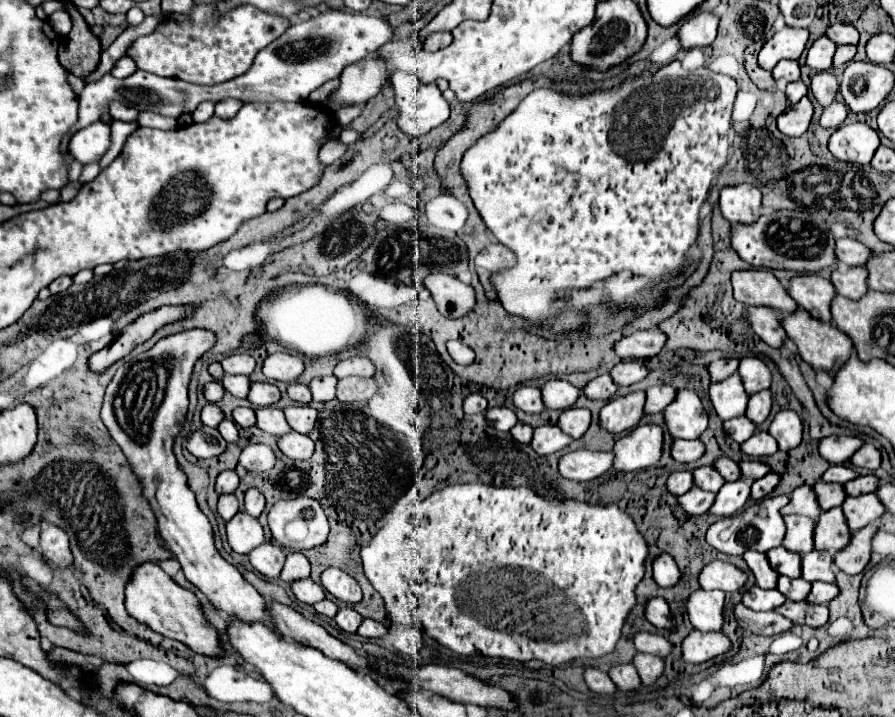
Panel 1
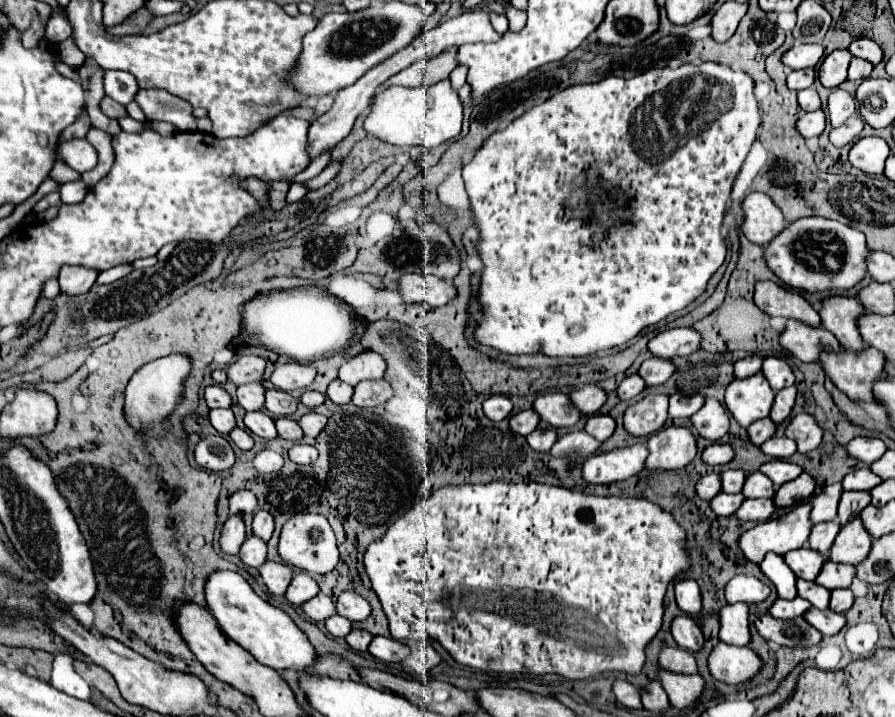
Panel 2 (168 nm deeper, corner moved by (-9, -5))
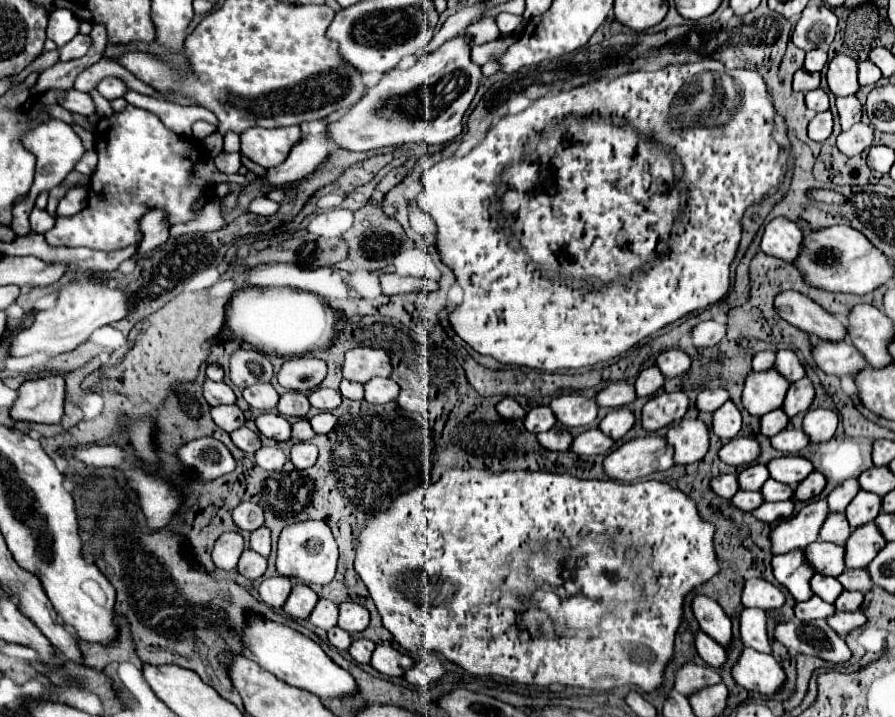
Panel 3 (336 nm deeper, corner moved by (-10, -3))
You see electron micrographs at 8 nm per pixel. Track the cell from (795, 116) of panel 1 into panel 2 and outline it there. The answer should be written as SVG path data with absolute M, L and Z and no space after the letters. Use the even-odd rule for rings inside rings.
M817 109L817 111L809 111L809 113L801 115L801 117L797 119L797 123L795 123L795 129L797 129L805 139L821 135L823 129L825 129L825 115L823 115L823 111Z

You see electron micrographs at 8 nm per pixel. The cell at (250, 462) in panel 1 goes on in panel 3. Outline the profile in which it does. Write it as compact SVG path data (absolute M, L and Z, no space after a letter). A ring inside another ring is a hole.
M262 447L256 453L256 463L266 471L278 471L286 463L286 455L280 447Z

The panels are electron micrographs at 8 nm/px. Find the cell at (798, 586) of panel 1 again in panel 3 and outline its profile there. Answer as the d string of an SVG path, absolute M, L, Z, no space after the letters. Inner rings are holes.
M816 573L812 577L812 591L820 597L826 599L826 603L834 603L836 597L844 591L844 587L840 585L840 581L836 577L828 577L828 575L820 575Z

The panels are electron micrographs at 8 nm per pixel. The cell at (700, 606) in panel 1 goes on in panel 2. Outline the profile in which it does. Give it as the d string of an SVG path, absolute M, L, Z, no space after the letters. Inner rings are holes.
M747 603L725 605L719 611L719 639L729 645L749 643L749 607Z

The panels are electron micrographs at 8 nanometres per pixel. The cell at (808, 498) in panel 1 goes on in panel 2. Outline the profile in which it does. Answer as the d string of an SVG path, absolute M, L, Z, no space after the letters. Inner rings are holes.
M833 483L825 487L819 495L811 499L811 523L821 523L821 521L831 521L837 515L837 501L841 497L841 483Z

